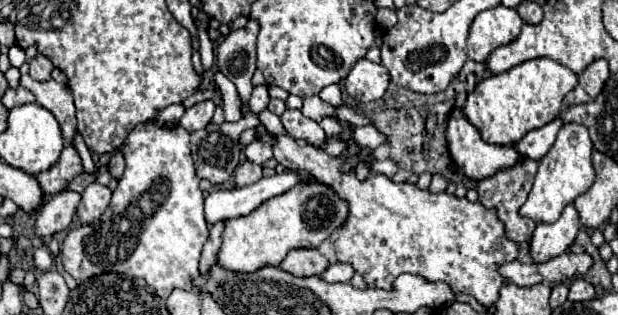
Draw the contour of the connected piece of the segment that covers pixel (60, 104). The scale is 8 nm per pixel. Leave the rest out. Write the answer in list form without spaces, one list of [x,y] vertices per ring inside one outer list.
[[[22,72],[20,86],[28,88],[36,96],[36,102],[56,116],[56,120],[62,128],[62,136],[68,142],[72,142],[78,128],[76,128],[76,108],[74,108],[74,100],[70,96],[68,86],[58,84],[54,80],[48,80],[48,82],[32,80],[28,72]]]

